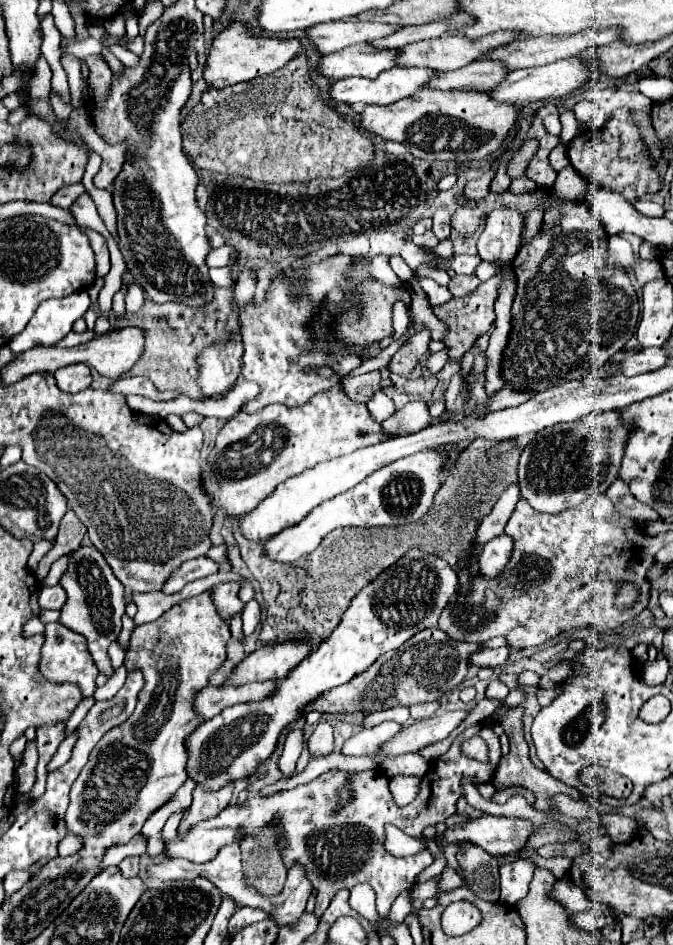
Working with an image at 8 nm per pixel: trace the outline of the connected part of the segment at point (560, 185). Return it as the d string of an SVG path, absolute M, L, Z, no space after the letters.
M566 166L558 174L554 190L556 190L556 194L560 194L560 198L582 200L584 194L586 194L586 182L584 182L584 178L572 166Z

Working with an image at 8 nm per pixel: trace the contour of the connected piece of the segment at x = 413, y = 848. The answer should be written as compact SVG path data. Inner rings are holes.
M388 824L386 826L386 838L384 838L384 850L396 858L402 856L412 856L420 850L426 848L426 840L424 838L412 838L408 834L404 834L400 828Z

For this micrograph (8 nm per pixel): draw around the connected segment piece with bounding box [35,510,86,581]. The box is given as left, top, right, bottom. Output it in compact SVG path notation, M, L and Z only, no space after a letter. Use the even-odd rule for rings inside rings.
M68 510L66 516L62 518L62 524L60 524L60 530L58 530L58 542L56 546L44 556L39 562L36 577L39 581L44 579L44 576L50 572L50 566L64 554L70 554L74 552L76 548L80 548L80 542L86 534L86 526L76 518L74 510Z

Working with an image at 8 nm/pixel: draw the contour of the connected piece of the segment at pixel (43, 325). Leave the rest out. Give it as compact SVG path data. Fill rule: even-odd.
M82 290L80 294L70 294L68 298L42 302L40 310L36 310L36 314L32 316L32 322L28 322L28 326L20 334L16 334L12 342L8 342L10 350L14 350L14 354L20 354L38 344L52 346L60 342L72 330L72 324L80 316L84 316L88 306L90 298L86 290Z

